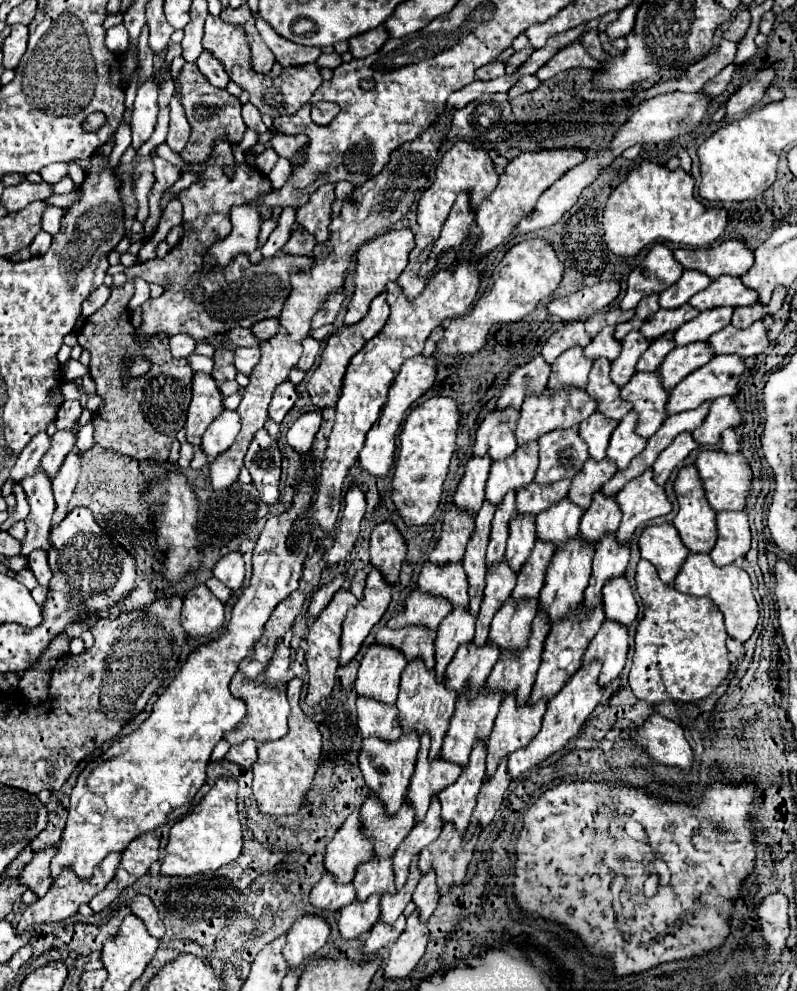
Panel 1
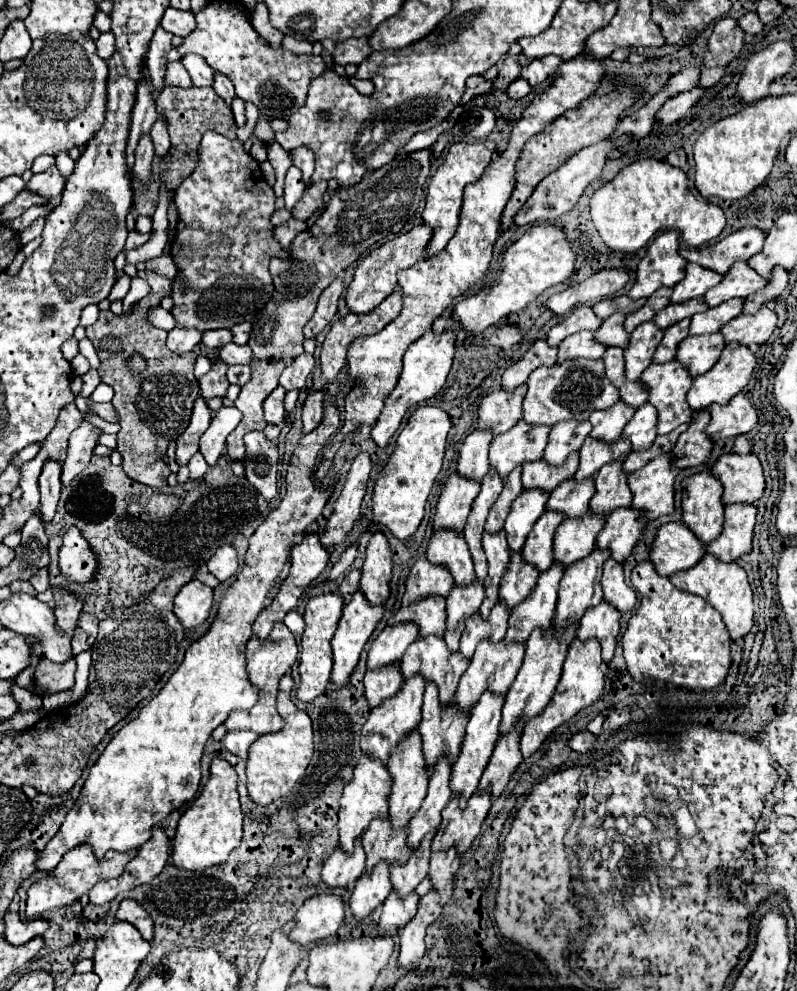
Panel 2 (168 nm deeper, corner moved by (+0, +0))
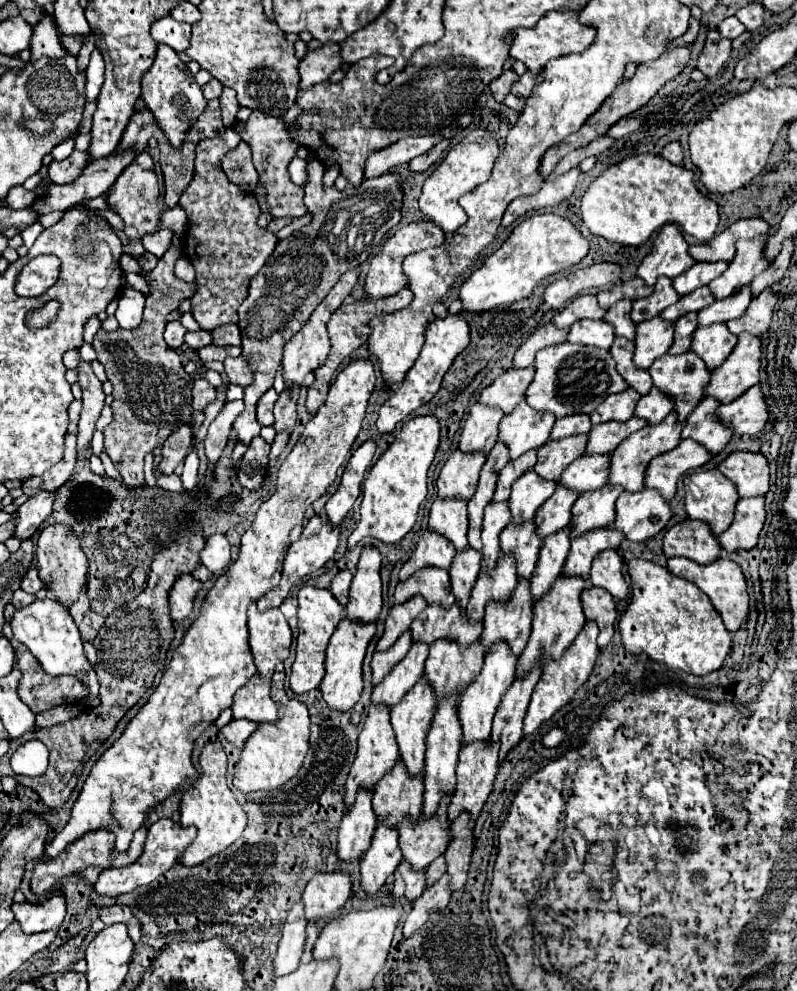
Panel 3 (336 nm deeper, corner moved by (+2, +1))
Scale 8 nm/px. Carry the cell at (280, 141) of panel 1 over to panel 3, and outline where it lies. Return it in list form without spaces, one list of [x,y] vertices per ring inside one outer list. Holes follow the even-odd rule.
[[[308,161],[308,185],[304,189],[304,205],[312,213],[312,221],[278,241],[274,253],[264,267],[254,275],[248,287],[248,297],[238,309],[238,327],[242,331],[242,355],[250,361],[254,371],[254,383],[244,389],[244,411],[236,417],[234,429],[240,443],[250,443],[260,435],[260,423],[256,421],[256,403],[264,391],[274,383],[278,365],[282,361],[284,345],[304,327],[312,311],[336,285],[336,281],[350,269],[362,265],[374,251],[372,241],[376,231],[388,231],[400,221],[402,191],[398,187],[400,177],[386,173],[376,179],[364,179],[360,187],[352,189],[324,189],[324,167],[320,161]]]

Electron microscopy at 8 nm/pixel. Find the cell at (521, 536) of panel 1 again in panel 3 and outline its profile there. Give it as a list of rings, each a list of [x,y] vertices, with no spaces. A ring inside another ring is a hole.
[[[534,469],[526,471],[522,477],[518,477],[512,485],[510,495],[510,511],[512,511],[512,523],[522,523],[534,519],[538,507],[556,491],[556,481],[542,479],[534,473]]]

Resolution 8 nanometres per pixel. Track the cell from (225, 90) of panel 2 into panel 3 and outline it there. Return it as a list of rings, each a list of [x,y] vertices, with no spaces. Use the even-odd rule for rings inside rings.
[[[224,87],[222,95],[220,95],[220,105],[222,105],[222,121],[224,121],[224,127],[232,127],[236,125],[236,113],[240,109],[238,101],[236,101],[236,95],[234,91],[230,91],[228,87]]]

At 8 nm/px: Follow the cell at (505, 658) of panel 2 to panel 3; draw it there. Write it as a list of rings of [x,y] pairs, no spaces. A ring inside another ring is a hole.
[[[520,579],[514,593],[506,603],[490,601],[484,615],[482,643],[488,649],[490,643],[506,639],[514,651],[520,655],[528,643],[532,631],[532,607],[534,599],[530,593],[530,581]]]

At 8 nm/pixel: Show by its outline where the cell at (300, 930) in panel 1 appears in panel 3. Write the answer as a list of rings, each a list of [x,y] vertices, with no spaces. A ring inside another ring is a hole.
[[[346,871],[316,873],[304,893],[304,911],[308,919],[332,919],[340,915],[346,899],[352,893],[352,877]]]

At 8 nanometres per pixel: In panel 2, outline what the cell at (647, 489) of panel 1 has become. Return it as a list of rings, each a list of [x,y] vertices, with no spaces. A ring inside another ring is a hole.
[[[670,454],[650,460],[642,470],[628,476],[628,486],[632,492],[632,508],[640,512],[640,520],[654,520],[664,514],[674,512],[674,478],[680,470],[670,466]]]

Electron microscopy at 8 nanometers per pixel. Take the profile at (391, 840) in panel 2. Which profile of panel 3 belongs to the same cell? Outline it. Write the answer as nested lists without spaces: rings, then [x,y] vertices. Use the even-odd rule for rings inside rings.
[[[398,759],[396,765],[374,787],[372,807],[378,821],[398,827],[406,815],[412,815],[412,821],[418,819],[422,815],[422,793],[424,777],[410,775],[406,765]]]

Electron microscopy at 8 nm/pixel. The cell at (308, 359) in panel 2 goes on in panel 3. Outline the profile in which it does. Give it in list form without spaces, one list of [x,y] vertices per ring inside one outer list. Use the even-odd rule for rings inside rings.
[[[282,391],[282,395],[278,397],[276,401],[276,407],[274,407],[274,417],[276,417],[276,423],[272,425],[276,429],[276,433],[292,433],[294,431],[294,425],[296,425],[296,399],[286,399],[286,391]]]

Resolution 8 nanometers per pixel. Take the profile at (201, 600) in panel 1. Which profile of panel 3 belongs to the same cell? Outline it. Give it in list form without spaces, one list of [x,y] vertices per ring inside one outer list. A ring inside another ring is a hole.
[[[182,573],[176,579],[176,583],[172,585],[170,595],[168,595],[168,607],[170,607],[172,621],[184,621],[190,615],[192,605],[194,605],[194,597],[196,597],[200,585],[202,583],[188,573]]]

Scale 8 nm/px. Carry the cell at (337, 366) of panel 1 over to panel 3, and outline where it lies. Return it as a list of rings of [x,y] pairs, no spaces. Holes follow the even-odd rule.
[[[400,289],[396,295],[390,295],[386,299],[360,299],[360,301],[354,301],[354,303],[348,303],[348,305],[340,305],[334,313],[332,313],[332,319],[328,323],[328,335],[330,335],[330,341],[332,341],[332,349],[330,349],[330,355],[326,359],[326,363],[318,367],[314,371],[315,382],[313,385],[308,387],[306,407],[314,408],[314,411],[310,411],[312,415],[318,411],[318,407],[324,403],[328,395],[327,386],[322,383],[330,383],[332,377],[334,377],[334,372],[338,369],[339,365],[352,353],[356,351],[362,343],[366,343],[366,339],[370,337],[372,333],[372,327],[370,327],[370,321],[373,317],[378,317],[380,315],[385,315],[386,313],[392,313],[392,311],[398,311],[398,309],[404,309],[410,301],[412,301],[412,291],[410,289]],[[324,375],[324,377],[322,377]],[[325,381],[325,382],[321,382]],[[322,394],[322,395],[321,395]]]

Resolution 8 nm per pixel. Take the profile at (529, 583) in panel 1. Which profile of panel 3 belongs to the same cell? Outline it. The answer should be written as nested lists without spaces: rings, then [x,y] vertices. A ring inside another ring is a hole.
[[[564,485],[556,487],[554,495],[542,503],[542,507],[536,511],[534,523],[536,523],[536,531],[540,535],[540,539],[544,539],[546,535],[566,527],[570,523],[570,509],[578,499],[578,491],[572,491]]]

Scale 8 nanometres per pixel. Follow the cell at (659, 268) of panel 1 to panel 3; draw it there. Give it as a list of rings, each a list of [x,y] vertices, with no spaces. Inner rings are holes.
[[[668,223],[658,231],[652,251],[640,263],[638,277],[642,277],[644,283],[652,287],[660,275],[674,279],[694,263],[696,261],[690,259],[688,243],[684,241],[678,225]]]

